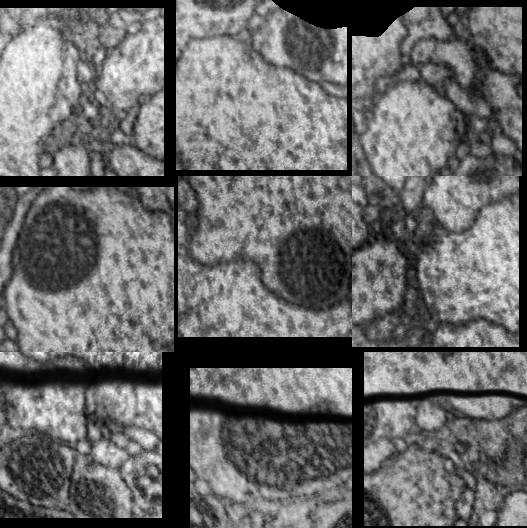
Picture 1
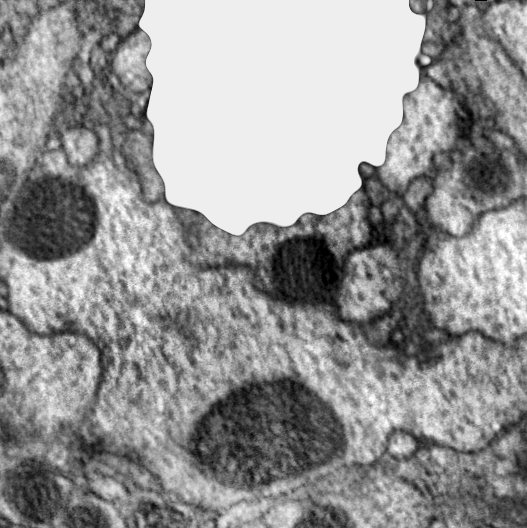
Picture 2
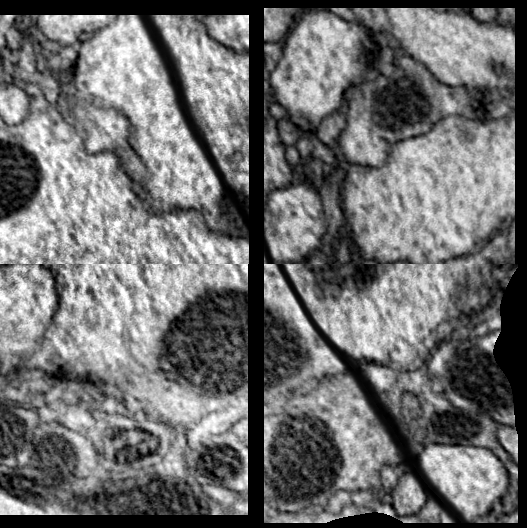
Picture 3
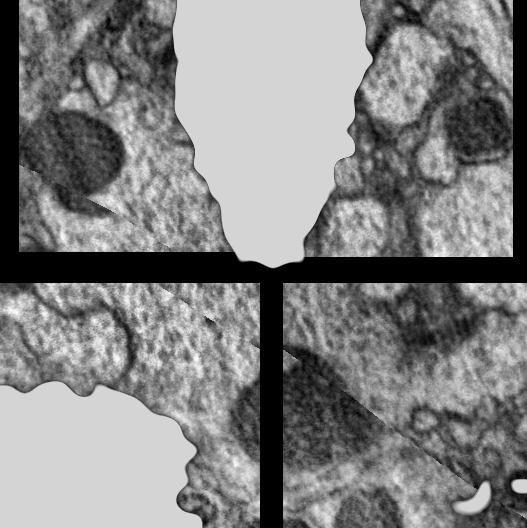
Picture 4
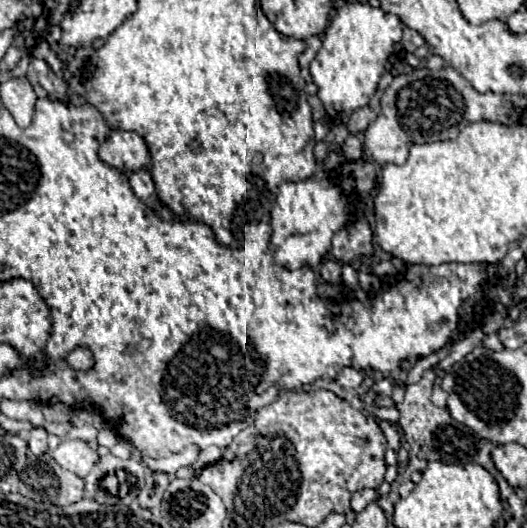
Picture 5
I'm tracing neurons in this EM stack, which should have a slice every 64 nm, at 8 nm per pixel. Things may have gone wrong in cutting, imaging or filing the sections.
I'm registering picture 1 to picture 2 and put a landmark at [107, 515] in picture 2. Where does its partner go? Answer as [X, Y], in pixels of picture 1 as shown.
[114, 486]

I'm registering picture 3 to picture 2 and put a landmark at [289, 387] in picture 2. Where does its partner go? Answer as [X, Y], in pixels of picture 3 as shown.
[242, 299]

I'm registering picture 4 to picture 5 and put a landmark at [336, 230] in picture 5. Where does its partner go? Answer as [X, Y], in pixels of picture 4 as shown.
[381, 247]

